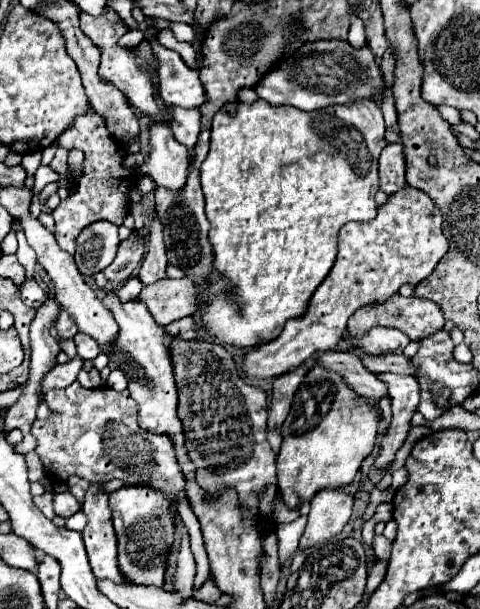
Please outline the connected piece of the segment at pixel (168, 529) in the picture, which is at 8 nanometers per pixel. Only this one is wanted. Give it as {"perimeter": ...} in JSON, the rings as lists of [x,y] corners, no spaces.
{"perimeter":[[[125,486],[111,492],[109,508],[113,512],[113,526],[119,544],[119,566],[125,580],[133,584],[163,588],[167,554],[175,540],[175,526],[171,518],[169,500],[159,490],[149,490],[149,486]]]}

